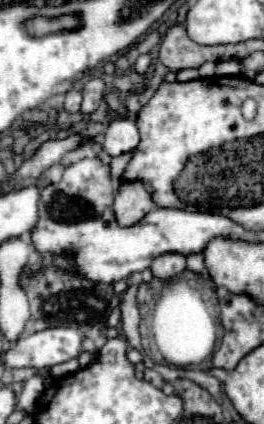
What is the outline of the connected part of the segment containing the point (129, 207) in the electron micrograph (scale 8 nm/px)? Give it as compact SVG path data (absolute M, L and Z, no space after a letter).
M119 178L119 186L113 202L113 210L119 226L137 224L153 208L155 208L155 202L151 194L145 190L145 184L141 180Z

